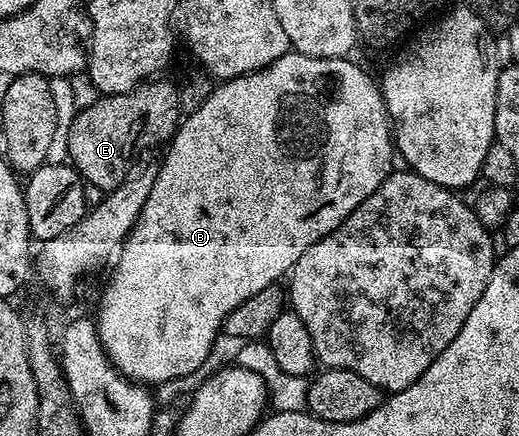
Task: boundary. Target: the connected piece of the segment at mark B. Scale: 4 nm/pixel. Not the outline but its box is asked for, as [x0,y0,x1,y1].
[96,53,396,385]

